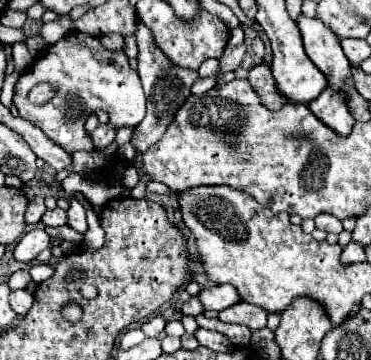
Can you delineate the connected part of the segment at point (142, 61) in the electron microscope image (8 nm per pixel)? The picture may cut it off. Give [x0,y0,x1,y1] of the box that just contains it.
[132,22,198,154]

